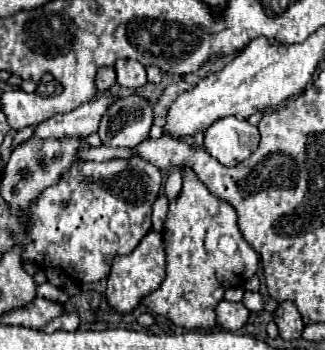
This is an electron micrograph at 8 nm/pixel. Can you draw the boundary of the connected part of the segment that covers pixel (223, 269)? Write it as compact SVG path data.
M184 169L184 185L180 195L170 203L170 211L164 223L166 243L166 279L150 295L142 297L142 305L152 313L168 317L174 325L184 329L214 329L216 327L216 305L224 299L226 289L244 287L244 283L256 273L260 255L244 241L238 225L236 211L230 203L210 195L206 185L196 177L194 171Z

